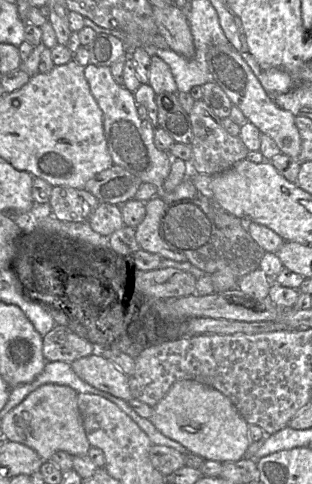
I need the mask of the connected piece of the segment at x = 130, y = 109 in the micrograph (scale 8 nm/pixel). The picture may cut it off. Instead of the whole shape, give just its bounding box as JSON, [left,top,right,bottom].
[84,63,170,188]

